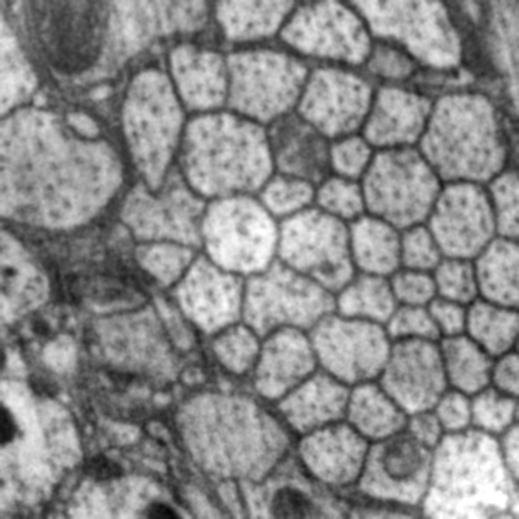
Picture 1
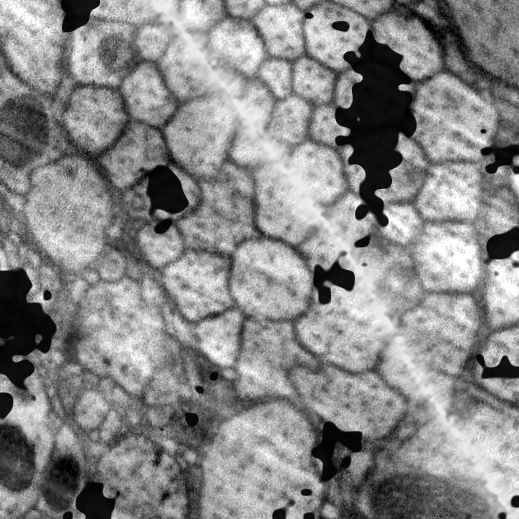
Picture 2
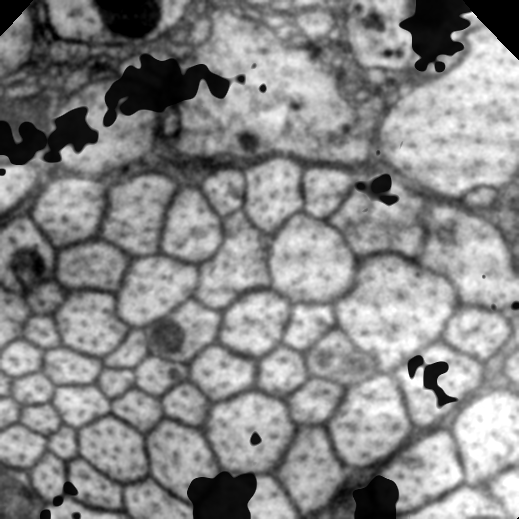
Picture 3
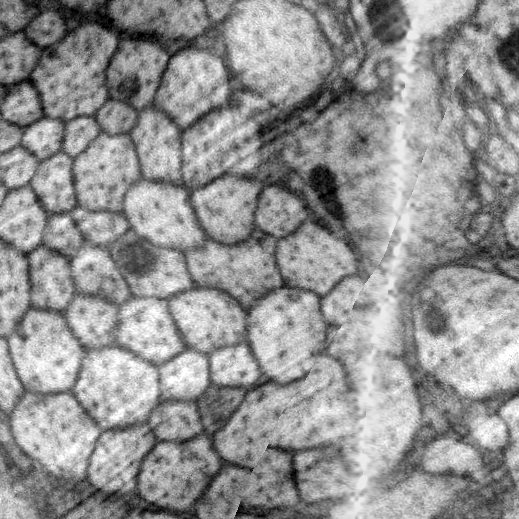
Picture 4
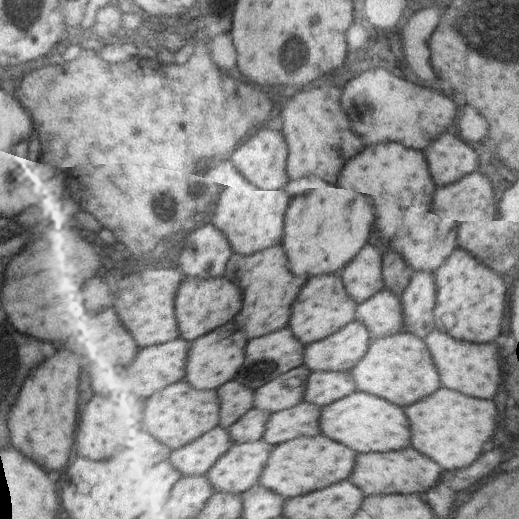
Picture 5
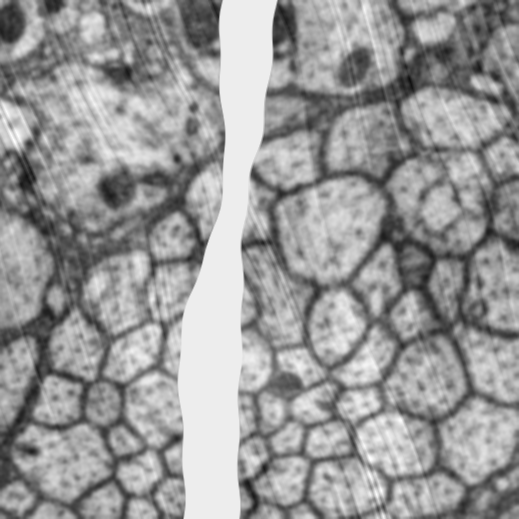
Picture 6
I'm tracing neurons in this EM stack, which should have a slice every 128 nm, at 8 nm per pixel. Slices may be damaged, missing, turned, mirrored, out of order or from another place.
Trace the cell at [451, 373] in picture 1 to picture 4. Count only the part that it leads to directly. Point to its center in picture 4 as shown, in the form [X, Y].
[50, 180]

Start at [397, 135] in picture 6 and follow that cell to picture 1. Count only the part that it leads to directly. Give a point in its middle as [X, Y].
[173, 213]

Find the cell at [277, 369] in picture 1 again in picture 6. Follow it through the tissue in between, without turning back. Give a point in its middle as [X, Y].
[174, 289]

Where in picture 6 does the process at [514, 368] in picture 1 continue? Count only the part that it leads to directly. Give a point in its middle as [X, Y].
[177, 496]

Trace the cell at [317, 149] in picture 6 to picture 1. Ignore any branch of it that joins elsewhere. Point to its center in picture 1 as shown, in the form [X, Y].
[165, 261]

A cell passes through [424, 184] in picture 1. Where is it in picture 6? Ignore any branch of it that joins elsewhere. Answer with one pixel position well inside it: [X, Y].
[432, 380]

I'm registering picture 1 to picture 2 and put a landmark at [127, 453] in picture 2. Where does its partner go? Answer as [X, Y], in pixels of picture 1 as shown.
[26, 310]

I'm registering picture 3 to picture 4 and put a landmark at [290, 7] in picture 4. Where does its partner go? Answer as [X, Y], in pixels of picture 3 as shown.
[71, 92]

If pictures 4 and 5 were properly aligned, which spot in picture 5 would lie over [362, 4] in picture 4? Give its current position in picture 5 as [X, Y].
[5, 206]

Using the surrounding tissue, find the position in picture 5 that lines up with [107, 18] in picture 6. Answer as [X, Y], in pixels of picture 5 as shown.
[121, 6]

